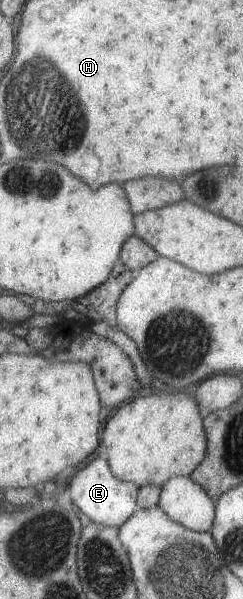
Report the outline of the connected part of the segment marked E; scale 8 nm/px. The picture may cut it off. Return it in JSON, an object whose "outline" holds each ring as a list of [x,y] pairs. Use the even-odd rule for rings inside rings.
{"outline":[[[104,455],[81,468],[69,484],[72,501],[79,510],[89,516],[91,522],[99,522],[103,526],[120,527],[138,509],[137,499],[139,487],[135,483],[120,481],[110,469]]]}

